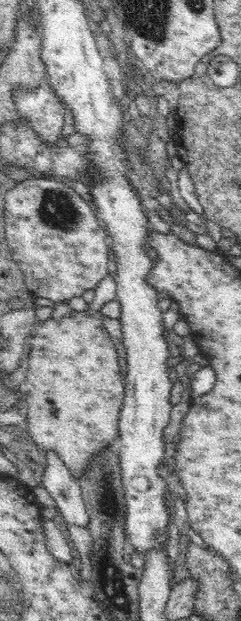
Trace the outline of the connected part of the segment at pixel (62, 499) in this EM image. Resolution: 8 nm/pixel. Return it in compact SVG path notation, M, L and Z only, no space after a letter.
M48 451L45 458L46 471L40 486L56 501L64 521L87 527L90 517L81 482L74 477L72 470L68 470L68 465L57 451Z

